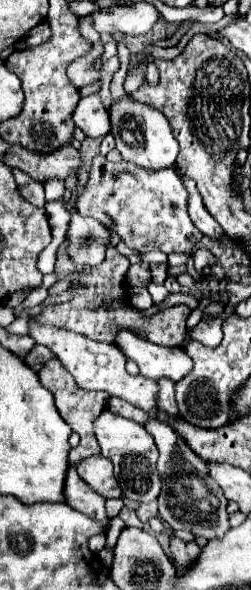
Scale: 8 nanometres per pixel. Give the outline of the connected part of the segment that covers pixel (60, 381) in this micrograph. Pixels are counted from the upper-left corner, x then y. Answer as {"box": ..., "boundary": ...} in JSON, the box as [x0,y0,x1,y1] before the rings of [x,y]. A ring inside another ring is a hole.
{"box":[37,356,109,464],"boundary":[[[57,356],[49,358],[49,360],[41,366],[41,370],[39,370],[37,374],[39,374],[41,384],[43,384],[47,390],[51,390],[51,392],[53,392],[53,396],[55,396],[55,406],[57,406],[57,410],[59,410],[61,418],[63,418],[63,420],[71,426],[71,430],[73,430],[73,432],[77,432],[77,434],[81,436],[79,446],[77,446],[77,448],[73,448],[73,450],[69,452],[69,462],[71,462],[71,464],[77,464],[77,462],[79,462],[79,460],[83,460],[83,458],[89,458],[89,456],[99,454],[99,444],[97,444],[95,432],[93,432],[93,424],[95,424],[95,420],[97,420],[95,416],[99,416],[99,414],[103,412],[103,408],[105,408],[105,404],[107,404],[109,394],[107,394],[107,392],[81,390],[81,388],[75,384],[73,376],[71,376],[71,374],[65,370],[65,366],[59,362],[59,358],[57,358]]]}

